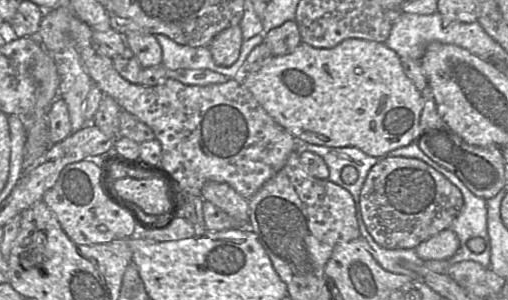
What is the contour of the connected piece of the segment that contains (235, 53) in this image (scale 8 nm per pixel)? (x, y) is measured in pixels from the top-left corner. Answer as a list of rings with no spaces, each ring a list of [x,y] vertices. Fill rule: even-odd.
[[[239,25],[221,31],[209,45],[214,62],[223,67],[233,65],[240,55],[243,41]]]

